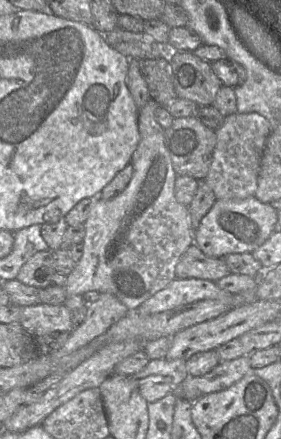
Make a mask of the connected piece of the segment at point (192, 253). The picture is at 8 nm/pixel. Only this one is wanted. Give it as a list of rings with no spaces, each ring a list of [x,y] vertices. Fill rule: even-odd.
[[[195,244],[188,247],[175,268],[179,279],[196,278],[216,282],[230,274],[223,258],[205,255]]]

